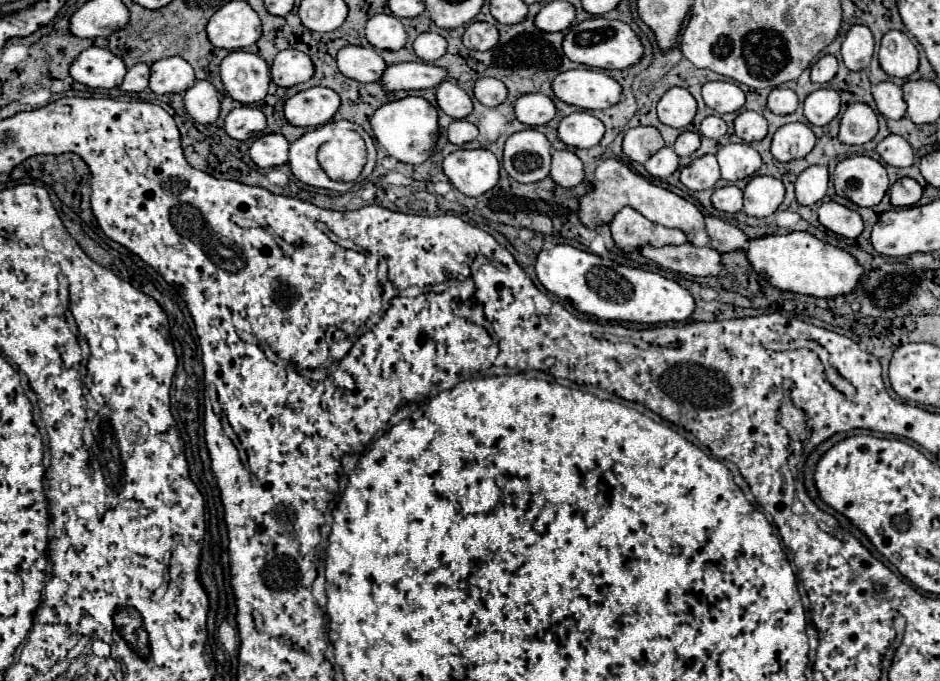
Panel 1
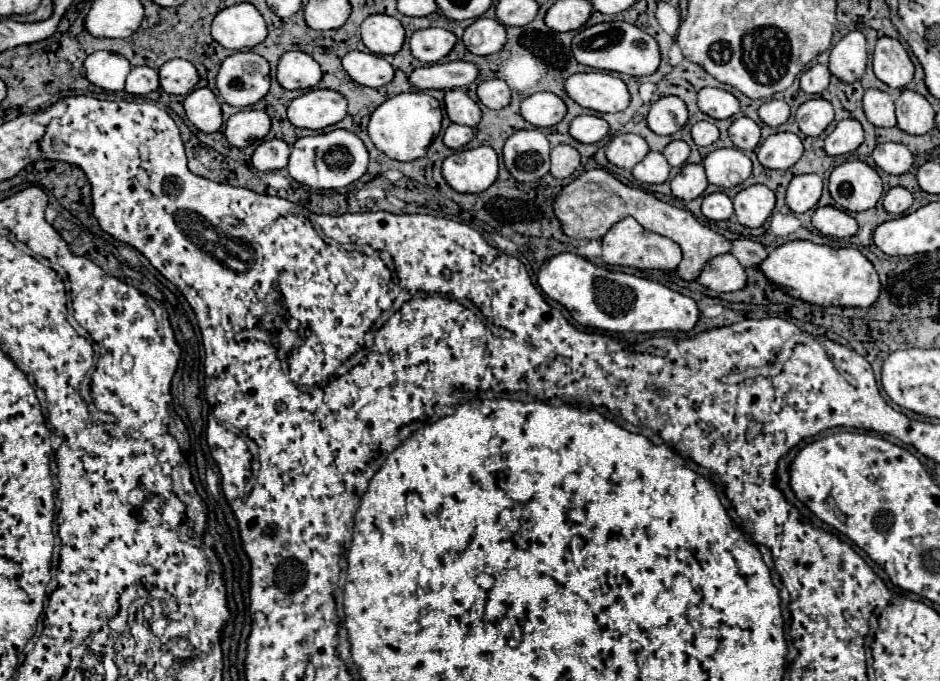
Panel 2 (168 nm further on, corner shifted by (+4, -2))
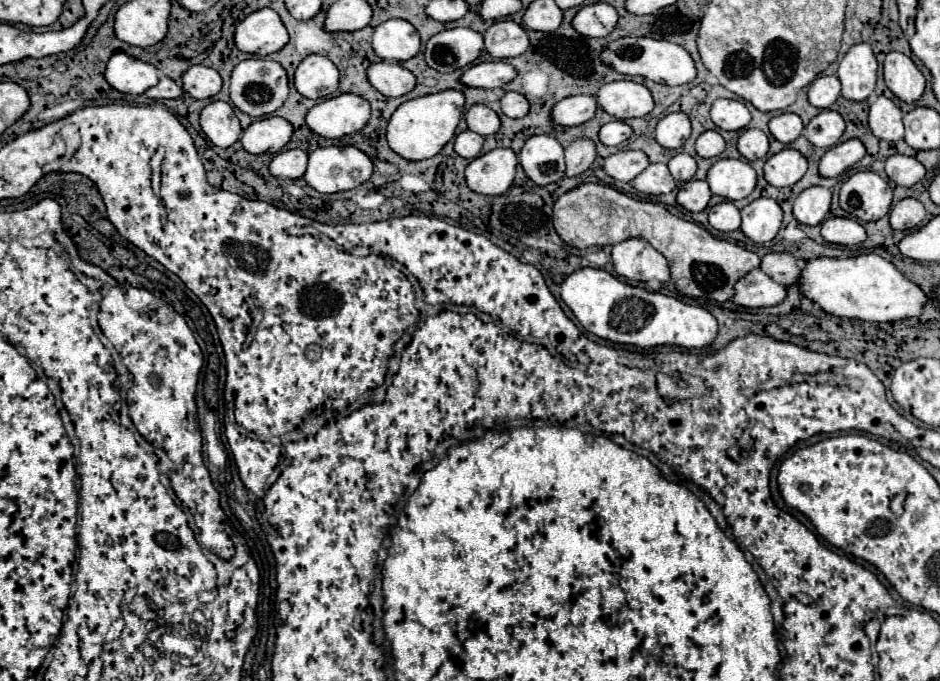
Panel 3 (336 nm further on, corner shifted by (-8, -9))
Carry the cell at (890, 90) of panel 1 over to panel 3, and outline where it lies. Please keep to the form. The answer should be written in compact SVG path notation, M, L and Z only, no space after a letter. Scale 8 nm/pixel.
M876 97L870 105L868 125L878 139L900 141L904 137L902 111L886 97Z

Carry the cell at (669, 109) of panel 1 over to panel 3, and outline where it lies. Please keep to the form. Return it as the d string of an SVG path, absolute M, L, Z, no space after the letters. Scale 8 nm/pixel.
M668 113L664 119L658 121L654 137L664 149L680 149L690 137L688 117L682 113Z

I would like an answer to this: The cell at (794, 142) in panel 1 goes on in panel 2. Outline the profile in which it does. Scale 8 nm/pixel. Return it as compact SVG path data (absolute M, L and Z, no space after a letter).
M778 132L768 136L760 150L758 150L758 160L764 168L772 170L788 170L794 166L804 152L802 140L792 134L792 132Z

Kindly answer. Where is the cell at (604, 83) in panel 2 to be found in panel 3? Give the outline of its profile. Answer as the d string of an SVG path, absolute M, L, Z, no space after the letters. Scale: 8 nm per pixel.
M636 81L608 83L596 95L600 107L618 119L644 117L654 109L654 99L650 89Z

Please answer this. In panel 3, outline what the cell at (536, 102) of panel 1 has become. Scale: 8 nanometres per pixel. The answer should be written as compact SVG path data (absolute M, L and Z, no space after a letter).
M574 95L556 103L552 111L552 119L560 125L580 125L594 117L598 109L596 95Z

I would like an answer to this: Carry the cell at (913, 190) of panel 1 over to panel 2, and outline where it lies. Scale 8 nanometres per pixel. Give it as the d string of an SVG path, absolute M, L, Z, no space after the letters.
M894 186L884 194L882 204L890 214L904 214L912 206L912 192L908 188Z

